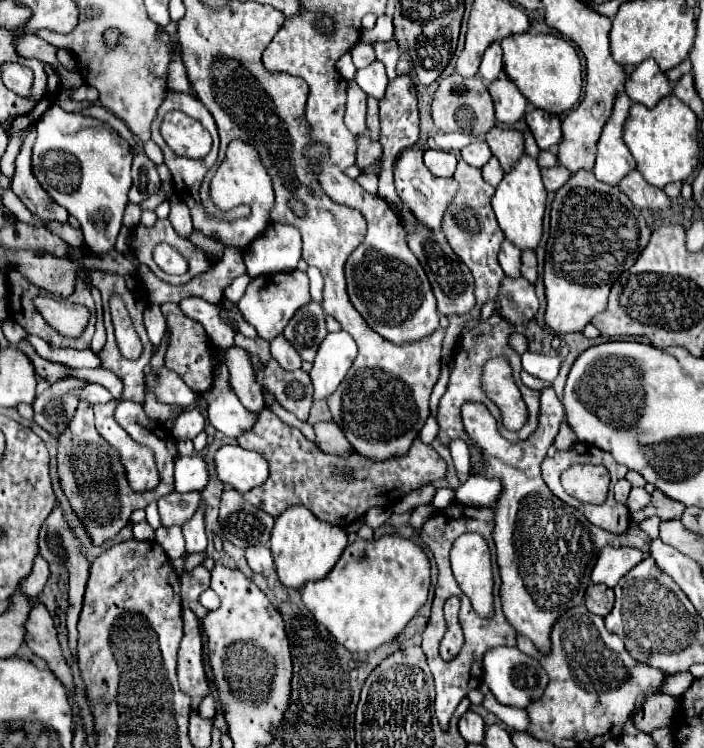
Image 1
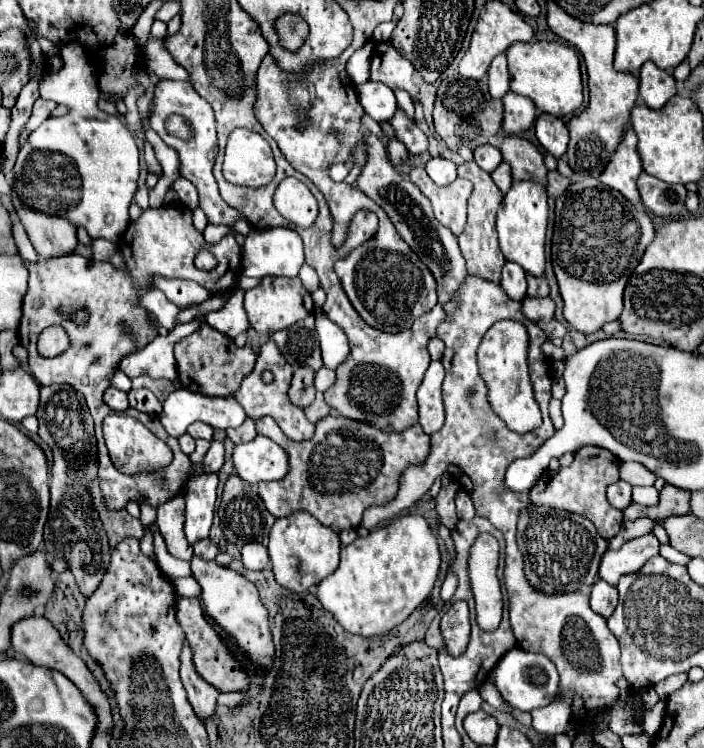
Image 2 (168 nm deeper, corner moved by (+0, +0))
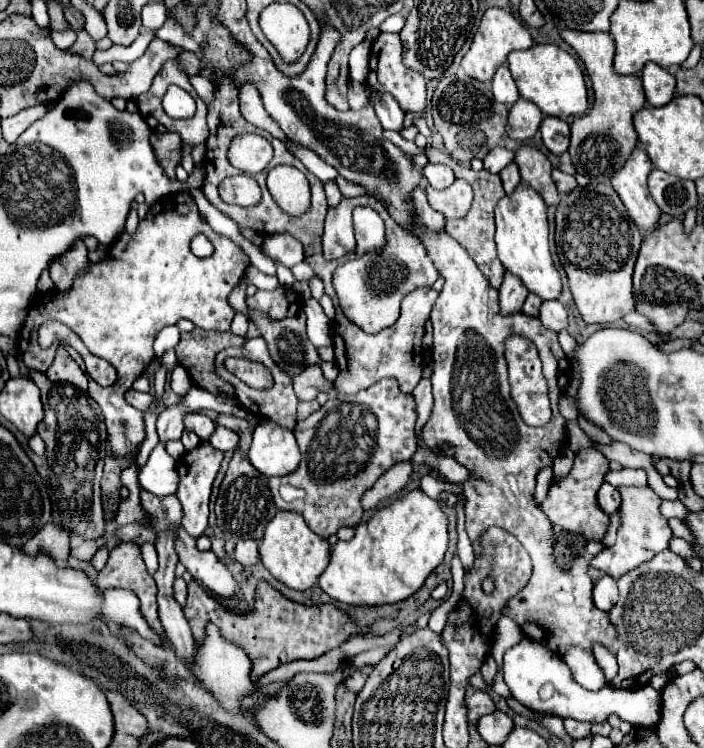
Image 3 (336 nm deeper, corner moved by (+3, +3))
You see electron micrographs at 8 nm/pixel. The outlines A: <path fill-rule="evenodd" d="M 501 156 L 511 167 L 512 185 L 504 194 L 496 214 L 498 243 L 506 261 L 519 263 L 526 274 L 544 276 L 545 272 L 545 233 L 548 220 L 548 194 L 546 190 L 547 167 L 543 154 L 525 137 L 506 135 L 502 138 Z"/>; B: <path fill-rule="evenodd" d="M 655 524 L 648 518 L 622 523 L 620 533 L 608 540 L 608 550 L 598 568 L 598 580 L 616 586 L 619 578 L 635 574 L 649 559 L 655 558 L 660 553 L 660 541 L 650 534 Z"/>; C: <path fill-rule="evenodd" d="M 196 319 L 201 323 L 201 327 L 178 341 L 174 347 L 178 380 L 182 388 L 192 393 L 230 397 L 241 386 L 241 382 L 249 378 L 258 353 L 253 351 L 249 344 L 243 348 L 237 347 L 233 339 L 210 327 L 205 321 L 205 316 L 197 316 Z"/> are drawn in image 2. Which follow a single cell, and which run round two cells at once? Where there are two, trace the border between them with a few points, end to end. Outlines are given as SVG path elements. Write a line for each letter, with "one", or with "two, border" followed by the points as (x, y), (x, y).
A: two, border (514, 180), (536, 180), (545, 186)
B: two, border (649, 534), (636, 536), (626, 540), (618, 548), (608, 549)
C: one

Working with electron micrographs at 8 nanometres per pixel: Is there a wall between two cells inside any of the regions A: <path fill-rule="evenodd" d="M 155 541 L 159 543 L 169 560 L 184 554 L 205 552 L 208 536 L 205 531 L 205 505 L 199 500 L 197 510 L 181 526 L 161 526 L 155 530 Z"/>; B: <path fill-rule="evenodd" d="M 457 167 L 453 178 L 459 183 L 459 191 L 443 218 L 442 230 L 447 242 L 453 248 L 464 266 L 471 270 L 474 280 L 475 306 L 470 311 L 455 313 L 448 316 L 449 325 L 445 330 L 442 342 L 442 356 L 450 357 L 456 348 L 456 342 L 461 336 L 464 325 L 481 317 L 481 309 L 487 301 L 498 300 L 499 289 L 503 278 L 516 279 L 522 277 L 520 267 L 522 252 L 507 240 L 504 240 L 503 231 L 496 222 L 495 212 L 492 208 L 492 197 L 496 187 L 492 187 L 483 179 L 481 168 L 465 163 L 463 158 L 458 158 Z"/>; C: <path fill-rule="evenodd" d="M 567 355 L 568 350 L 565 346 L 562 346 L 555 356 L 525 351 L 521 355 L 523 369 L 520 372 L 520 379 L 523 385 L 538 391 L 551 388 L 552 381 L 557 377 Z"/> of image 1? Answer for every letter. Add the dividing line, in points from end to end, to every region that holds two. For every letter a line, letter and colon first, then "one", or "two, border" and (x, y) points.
A: two, border (181, 526), (184, 540), (186, 553)
B: two, border (504, 240), (500, 245), (497, 259), (505, 275)
C: two, border (523, 369), (536, 377), (551, 382)

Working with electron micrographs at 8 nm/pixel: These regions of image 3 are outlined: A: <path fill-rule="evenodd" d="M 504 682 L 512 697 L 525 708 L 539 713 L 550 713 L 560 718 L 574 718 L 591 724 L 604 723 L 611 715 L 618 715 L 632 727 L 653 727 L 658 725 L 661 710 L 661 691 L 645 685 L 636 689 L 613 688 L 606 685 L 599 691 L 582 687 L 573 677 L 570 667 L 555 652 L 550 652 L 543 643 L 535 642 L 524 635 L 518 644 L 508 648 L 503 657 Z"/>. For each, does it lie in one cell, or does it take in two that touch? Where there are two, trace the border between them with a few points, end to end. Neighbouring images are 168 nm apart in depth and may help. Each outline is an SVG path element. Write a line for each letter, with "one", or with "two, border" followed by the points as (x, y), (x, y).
A: one

